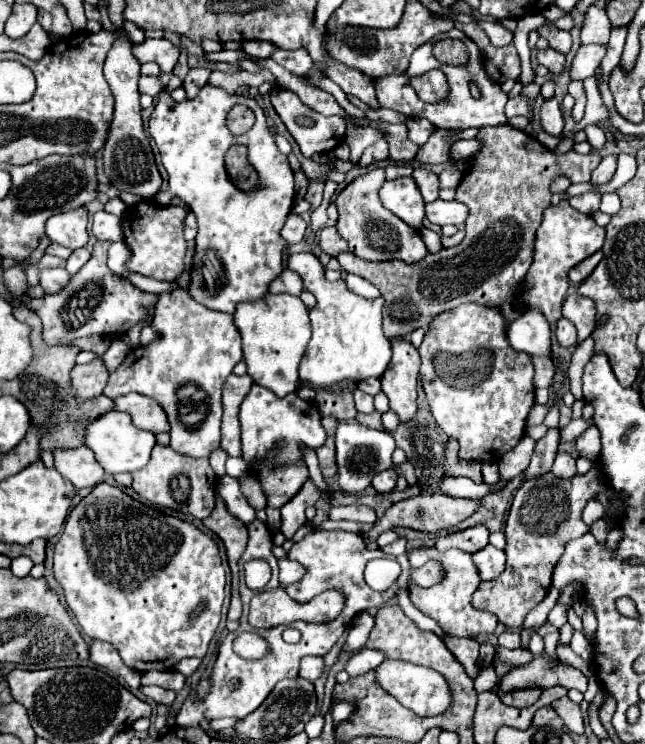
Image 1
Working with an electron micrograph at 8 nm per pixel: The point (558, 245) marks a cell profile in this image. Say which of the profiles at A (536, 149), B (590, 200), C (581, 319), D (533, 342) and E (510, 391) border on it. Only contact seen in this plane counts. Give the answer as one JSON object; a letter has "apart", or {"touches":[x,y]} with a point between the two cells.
{"A":{"touches":[535,239]},"B":{"touches":[576,209]},"C":{"touches":[562,304]},"D":{"touches":[541,312]},"E":{"touches":[521,303]}}

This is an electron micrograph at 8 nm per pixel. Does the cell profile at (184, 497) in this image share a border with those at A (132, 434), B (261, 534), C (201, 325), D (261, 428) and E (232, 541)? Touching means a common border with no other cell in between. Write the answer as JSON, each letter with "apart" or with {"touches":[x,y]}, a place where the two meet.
{"A":{"touches":[147,461]},"B":"apart","C":{"touches":[185,453]},"D":"apart","E":{"touches":[212,509]}}

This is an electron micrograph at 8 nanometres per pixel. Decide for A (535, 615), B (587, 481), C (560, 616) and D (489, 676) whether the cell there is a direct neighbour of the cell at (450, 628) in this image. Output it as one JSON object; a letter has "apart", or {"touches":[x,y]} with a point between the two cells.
{"A":"apart","B":{"touches":[482,609]},"C":"apart","D":"apart"}

